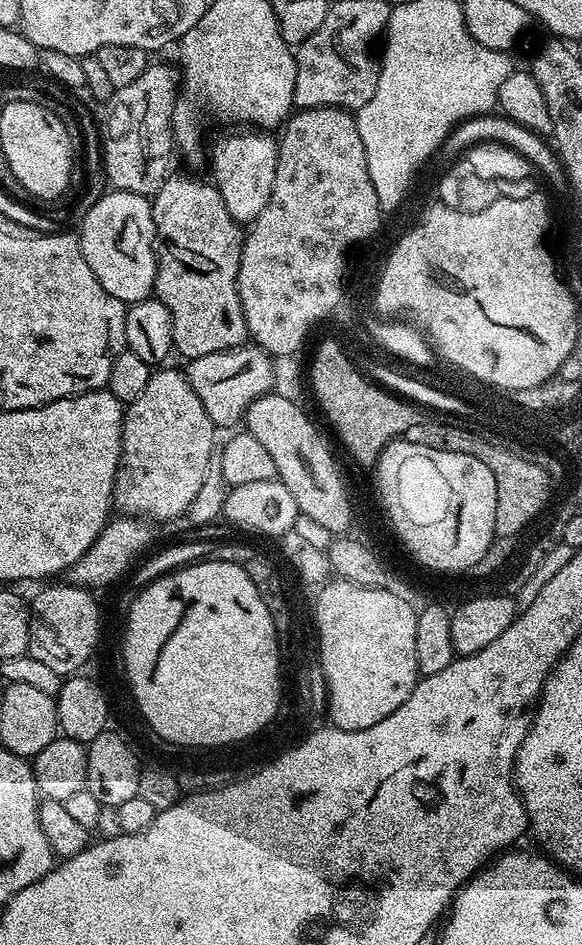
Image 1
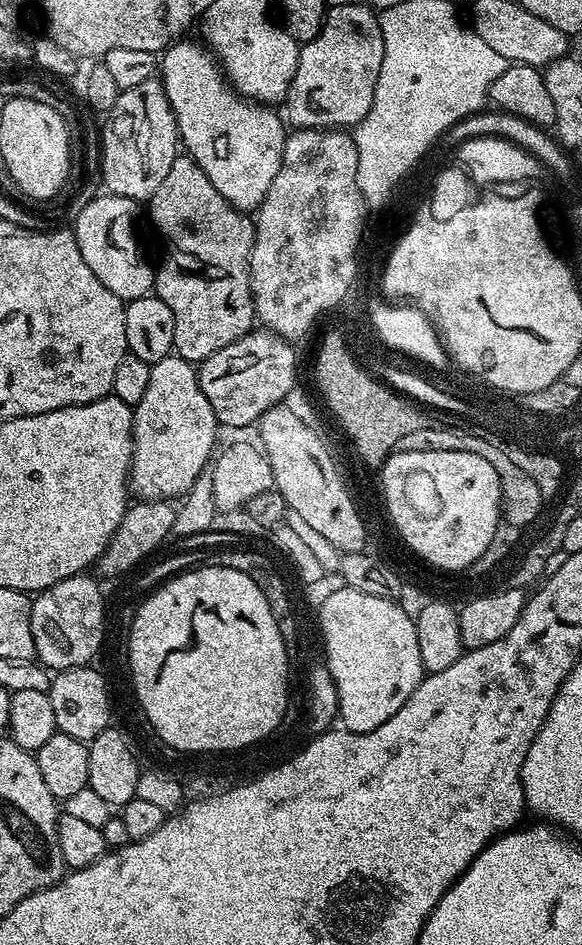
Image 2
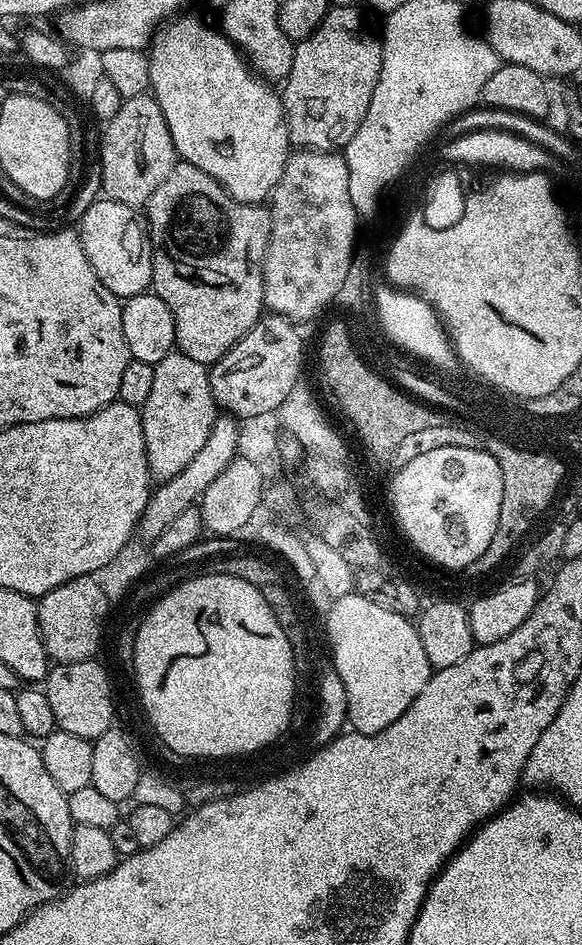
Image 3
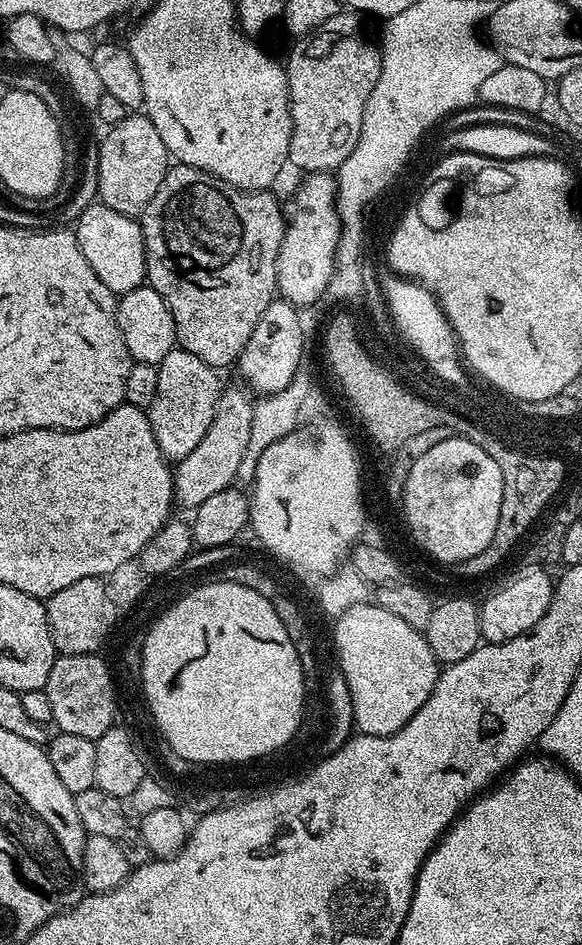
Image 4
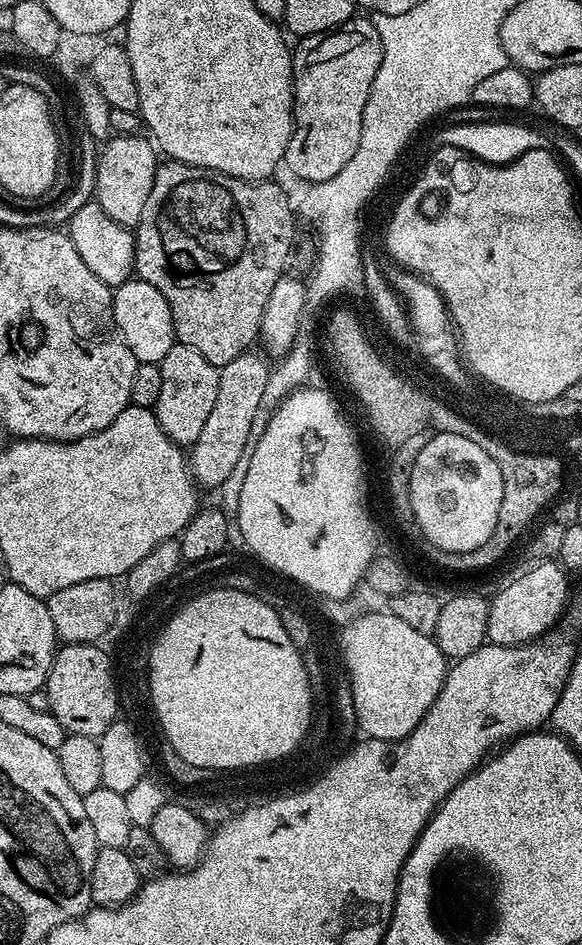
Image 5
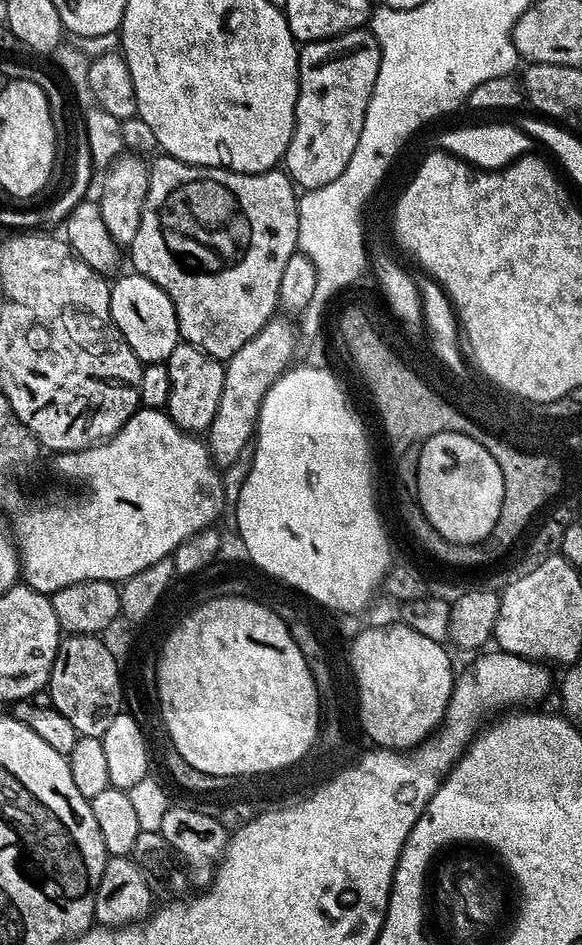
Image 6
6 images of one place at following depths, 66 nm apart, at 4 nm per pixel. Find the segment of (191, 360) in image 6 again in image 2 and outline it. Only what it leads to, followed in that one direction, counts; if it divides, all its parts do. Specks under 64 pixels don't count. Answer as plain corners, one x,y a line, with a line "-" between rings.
170,354
152,365
150,386
146,386
142,402
132,408
131,491
144,502
172,502
183,497
209,467
217,447
216,431
216,415
202,394
193,361

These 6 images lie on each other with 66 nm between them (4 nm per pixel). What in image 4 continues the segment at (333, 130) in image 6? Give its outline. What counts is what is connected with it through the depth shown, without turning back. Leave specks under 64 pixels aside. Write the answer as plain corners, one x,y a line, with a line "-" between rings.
342,10
330,22
322,22
318,30
308,36
297,39
292,53
286,59
288,73
288,105
292,111
292,137
288,151
288,164
301,168
301,173
313,172
335,173
350,158
350,150
358,142
358,134
362,130
362,114
366,110
366,102
370,98
370,90
374,90
374,82
378,82
380,73
380,44
368,33
363,24
361,13
355,10

